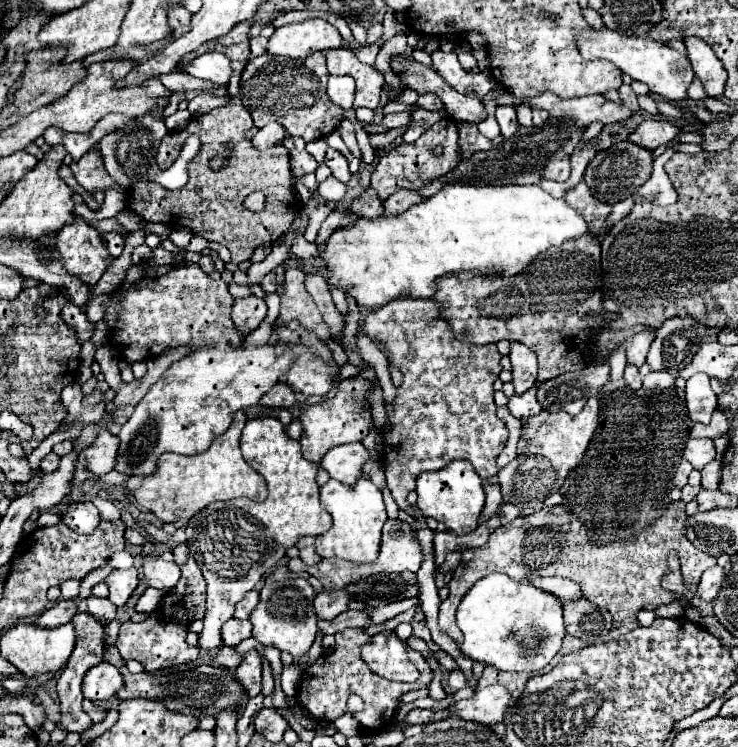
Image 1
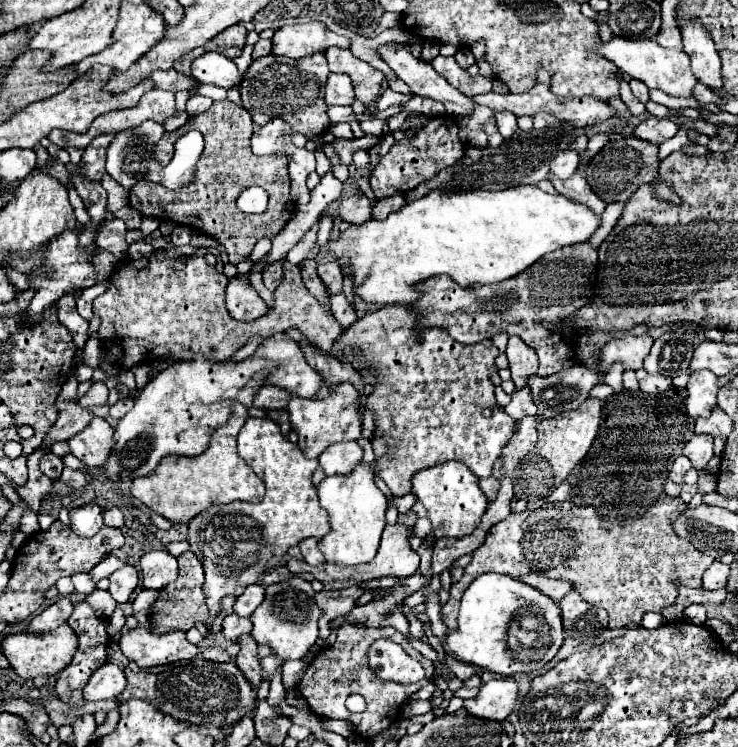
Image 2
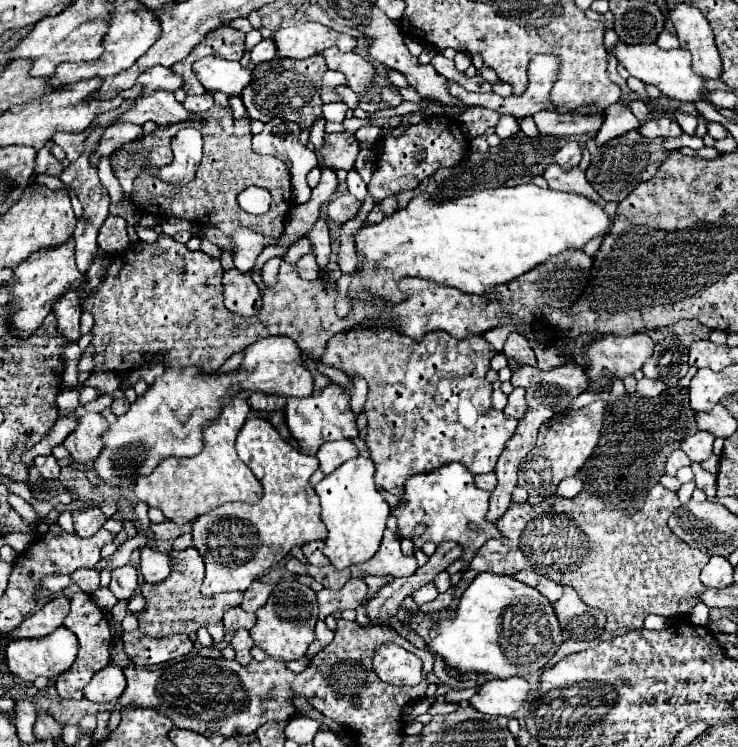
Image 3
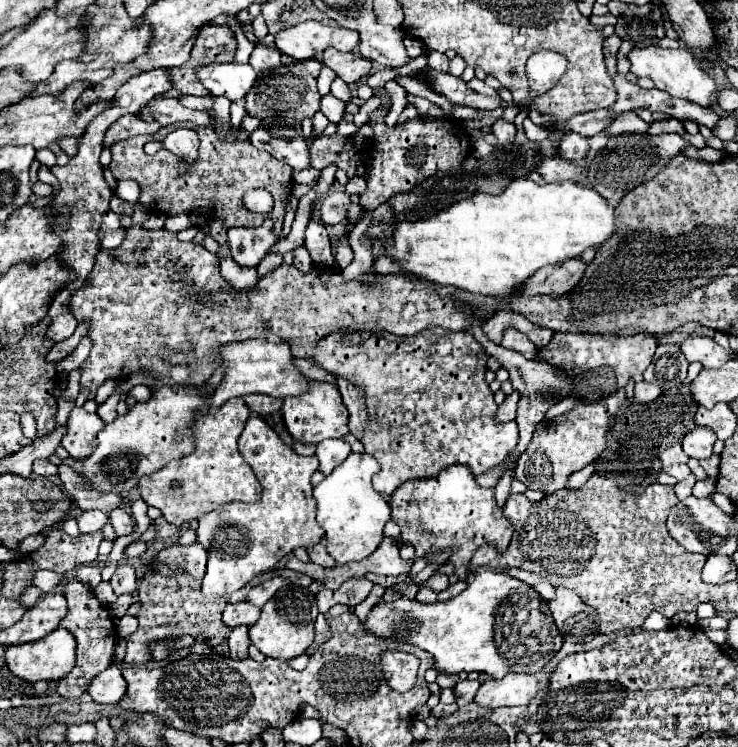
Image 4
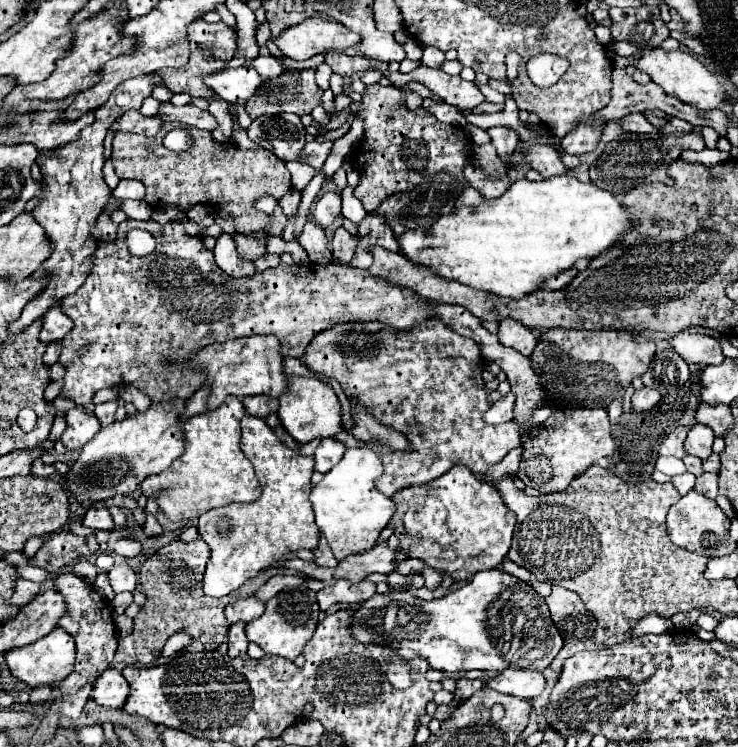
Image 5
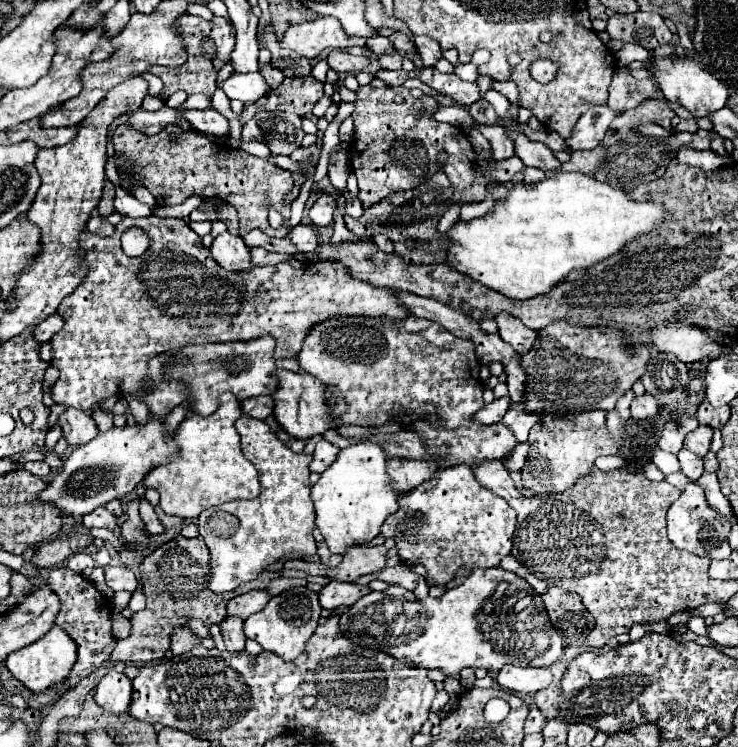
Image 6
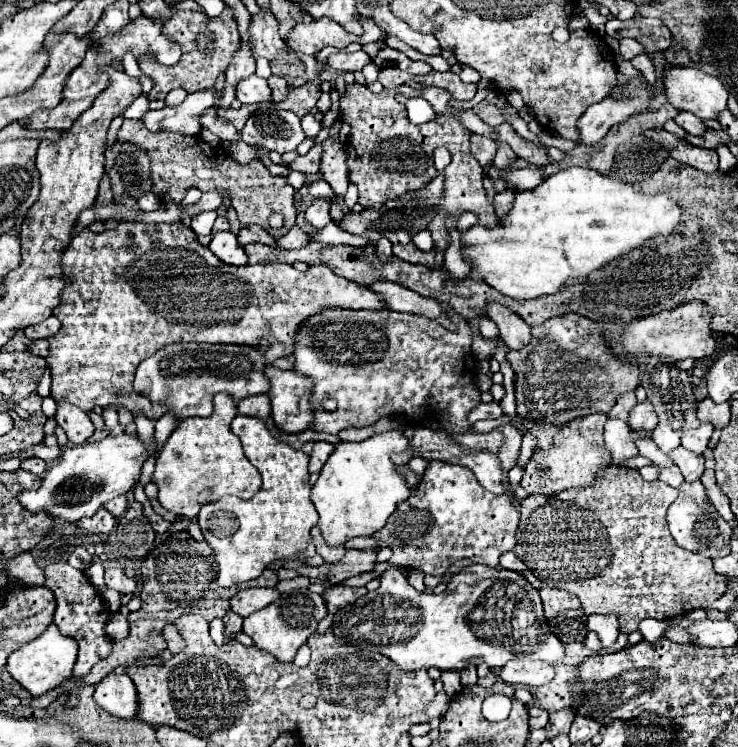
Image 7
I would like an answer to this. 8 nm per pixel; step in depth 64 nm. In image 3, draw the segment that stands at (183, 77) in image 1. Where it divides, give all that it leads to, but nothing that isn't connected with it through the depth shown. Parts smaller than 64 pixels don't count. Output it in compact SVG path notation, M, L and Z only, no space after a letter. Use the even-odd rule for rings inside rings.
M154 66L148 72L144 72L138 78L138 84L144 86L144 92L156 92L156 90L166 90L166 92L176 92L184 86L184 80L172 72L172 68L162 68Z

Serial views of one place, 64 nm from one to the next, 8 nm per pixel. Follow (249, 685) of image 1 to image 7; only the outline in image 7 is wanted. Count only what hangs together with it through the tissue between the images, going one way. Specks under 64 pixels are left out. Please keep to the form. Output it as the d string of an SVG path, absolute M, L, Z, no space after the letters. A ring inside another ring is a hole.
M226 612L222 622L224 622L224 640L232 642L234 636L242 632L242 618L236 612Z

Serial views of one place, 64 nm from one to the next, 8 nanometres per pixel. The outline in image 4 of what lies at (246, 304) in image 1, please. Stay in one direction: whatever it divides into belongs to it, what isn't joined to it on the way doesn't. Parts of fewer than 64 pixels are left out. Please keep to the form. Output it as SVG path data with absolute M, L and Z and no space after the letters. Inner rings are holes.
M220 246L220 272L224 276L224 280L236 290L236 292L250 292L256 282L258 282L258 274L256 274L256 268L242 268L238 266L232 256L224 256L224 250L226 246Z

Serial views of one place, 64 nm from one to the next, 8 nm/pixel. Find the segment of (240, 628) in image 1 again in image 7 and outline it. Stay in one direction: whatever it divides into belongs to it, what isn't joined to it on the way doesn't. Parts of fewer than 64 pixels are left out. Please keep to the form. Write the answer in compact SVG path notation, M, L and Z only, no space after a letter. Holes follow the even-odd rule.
M246 588L246 590L238 590L238 594L234 598L230 598L230 610L240 614L242 618L246 618L252 612L258 612L258 610L266 608L278 596L280 594L278 594L276 588Z

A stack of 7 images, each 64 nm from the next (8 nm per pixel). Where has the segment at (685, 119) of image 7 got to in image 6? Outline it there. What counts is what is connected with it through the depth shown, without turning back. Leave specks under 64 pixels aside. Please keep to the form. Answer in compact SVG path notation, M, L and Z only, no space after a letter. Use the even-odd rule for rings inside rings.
M674 116L674 118L672 118L672 130L676 130L676 132L696 132L696 130L698 130L696 118L682 120L682 118Z

